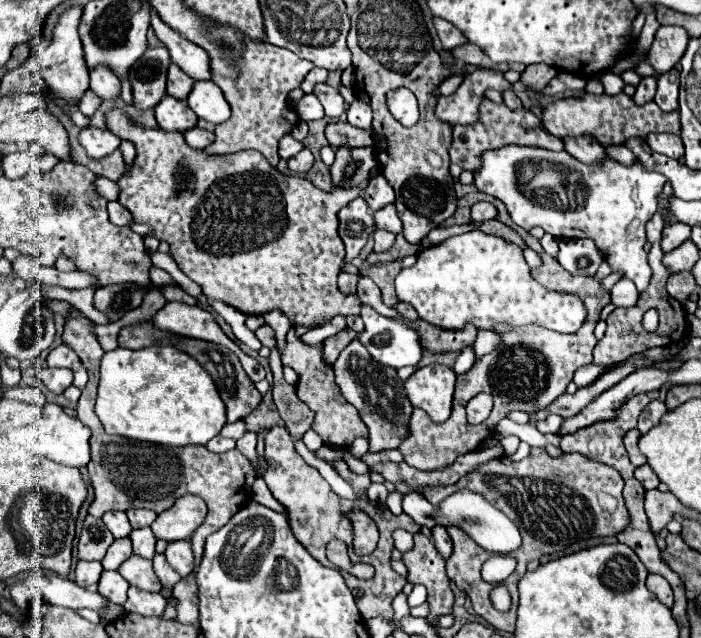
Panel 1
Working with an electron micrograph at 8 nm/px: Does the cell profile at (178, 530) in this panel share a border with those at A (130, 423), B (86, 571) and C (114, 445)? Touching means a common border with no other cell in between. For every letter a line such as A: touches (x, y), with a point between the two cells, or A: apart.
A: apart
B: apart
C: touches (196, 495)

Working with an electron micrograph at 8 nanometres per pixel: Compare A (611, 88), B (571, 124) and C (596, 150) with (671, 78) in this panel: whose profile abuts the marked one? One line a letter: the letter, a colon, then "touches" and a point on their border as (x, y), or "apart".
A: apart
B: touches (662, 110)
C: apart

